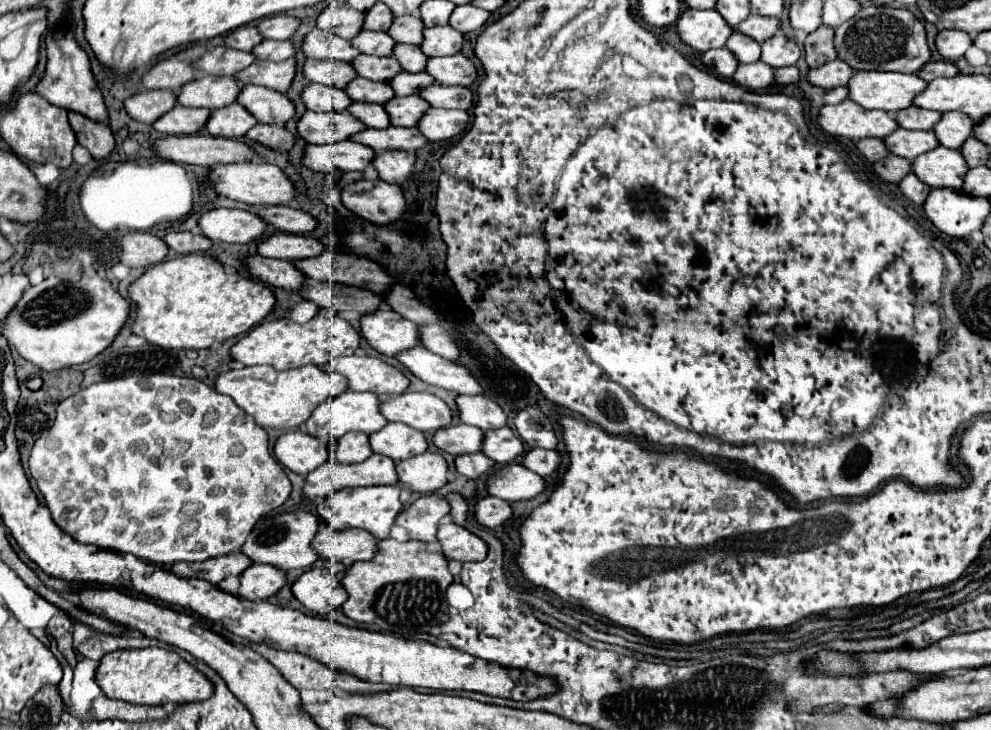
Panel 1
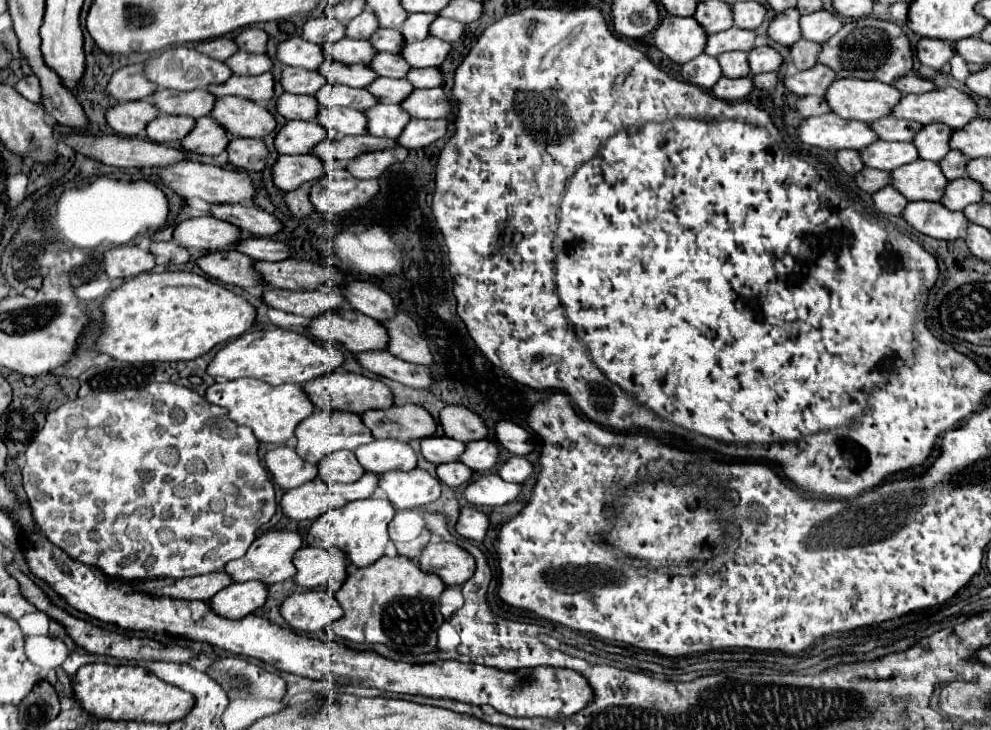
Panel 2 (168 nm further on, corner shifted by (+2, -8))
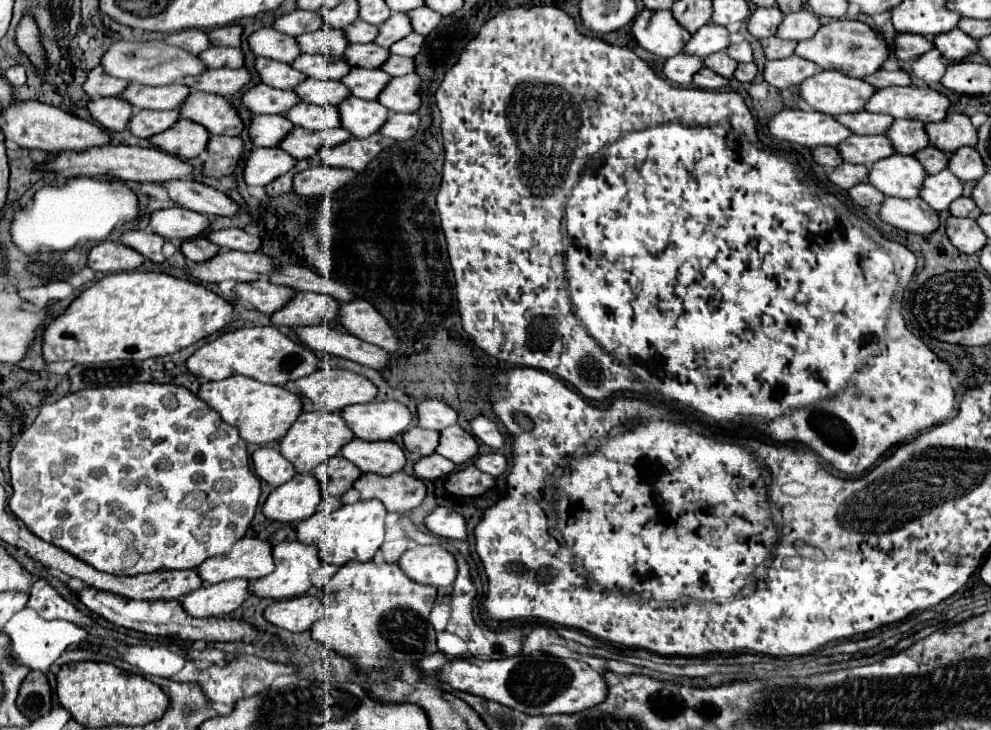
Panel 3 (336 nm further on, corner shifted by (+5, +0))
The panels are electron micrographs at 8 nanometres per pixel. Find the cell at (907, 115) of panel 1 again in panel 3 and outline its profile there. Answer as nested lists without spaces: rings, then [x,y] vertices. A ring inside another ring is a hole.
[[[867,110],[855,114],[835,116],[843,126],[853,130],[853,134],[887,134],[887,128],[893,126],[893,118],[885,114],[869,114]]]

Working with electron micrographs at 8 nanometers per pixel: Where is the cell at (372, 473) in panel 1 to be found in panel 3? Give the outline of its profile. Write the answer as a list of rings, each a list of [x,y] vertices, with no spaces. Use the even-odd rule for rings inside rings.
[[[297,474],[269,494],[263,514],[269,520],[295,522],[315,514],[322,500],[317,478],[313,474]]]

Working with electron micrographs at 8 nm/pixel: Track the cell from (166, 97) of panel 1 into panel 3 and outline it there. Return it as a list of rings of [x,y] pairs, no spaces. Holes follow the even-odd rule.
[[[95,98],[87,104],[93,120],[97,120],[105,130],[121,132],[127,128],[133,106],[123,98]]]

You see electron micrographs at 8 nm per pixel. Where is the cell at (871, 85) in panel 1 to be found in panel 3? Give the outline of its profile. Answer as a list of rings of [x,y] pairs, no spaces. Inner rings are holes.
[[[823,70],[801,84],[801,98],[813,110],[831,116],[861,112],[875,92],[877,88],[869,82],[837,74],[835,70]]]

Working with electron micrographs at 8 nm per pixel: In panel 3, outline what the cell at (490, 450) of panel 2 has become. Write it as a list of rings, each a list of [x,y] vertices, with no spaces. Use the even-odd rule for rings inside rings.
[[[451,426],[451,428],[441,430],[437,454],[461,466],[461,464],[473,462],[479,456],[479,444],[471,432],[463,430],[461,426]]]

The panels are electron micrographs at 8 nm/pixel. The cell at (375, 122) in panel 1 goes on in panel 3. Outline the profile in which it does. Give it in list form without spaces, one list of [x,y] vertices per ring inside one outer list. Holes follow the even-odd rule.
[[[299,102],[285,116],[295,126],[307,130],[329,130],[341,126],[341,114],[337,106],[313,106],[309,102]]]

